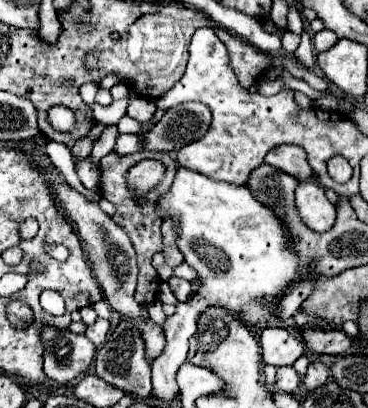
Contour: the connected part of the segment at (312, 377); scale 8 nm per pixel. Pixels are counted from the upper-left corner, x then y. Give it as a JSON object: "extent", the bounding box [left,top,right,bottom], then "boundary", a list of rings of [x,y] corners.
{"extent":[303,361,329,391],"boundary":[[[311,361],[309,369],[303,377],[303,387],[305,387],[305,391],[311,391],[311,389],[325,385],[327,379],[329,379],[329,369],[321,361]]]}

